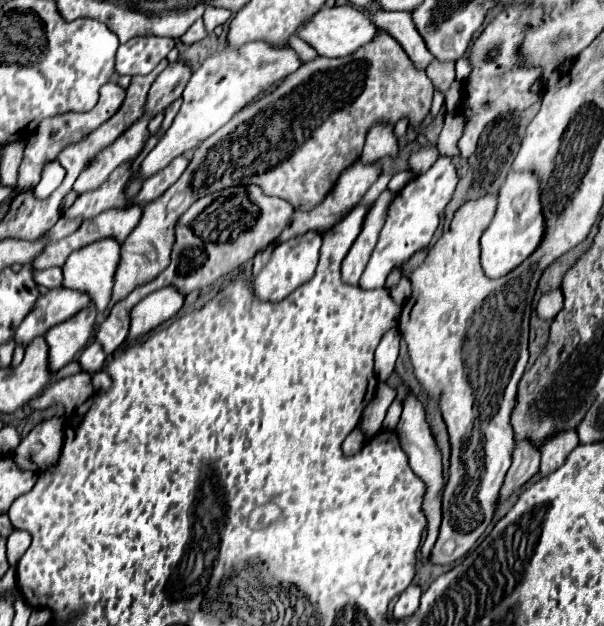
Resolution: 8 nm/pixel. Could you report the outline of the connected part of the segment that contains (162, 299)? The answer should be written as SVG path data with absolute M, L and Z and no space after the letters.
M160 288L146 298L142 298L134 308L132 308L132 324L130 324L130 334L128 340L134 340L142 334L148 334L156 326L164 324L170 320L184 304L184 294L174 288Z

